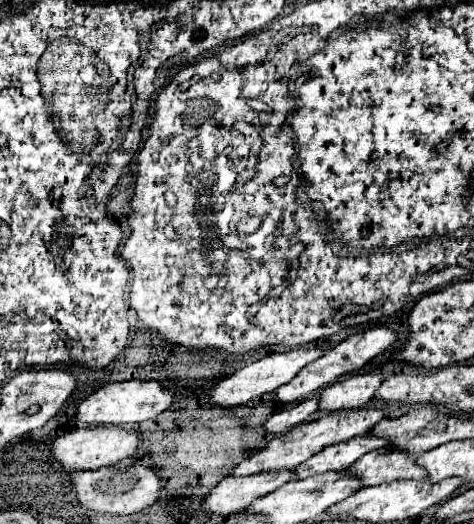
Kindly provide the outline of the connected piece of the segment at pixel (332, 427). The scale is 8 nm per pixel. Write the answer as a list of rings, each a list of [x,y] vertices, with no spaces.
[[[362,407],[356,411],[350,411],[346,415],[324,415],[316,421],[310,423],[302,423],[294,429],[290,429],[286,435],[278,435],[274,437],[262,451],[258,451],[256,455],[252,455],[250,459],[242,461],[232,475],[250,475],[250,473],[260,473],[260,471],[276,471],[276,469],[284,469],[284,467],[296,467],[300,463],[304,463],[306,459],[310,459],[312,455],[316,455],[318,451],[322,451],[328,445],[336,445],[342,441],[348,441],[356,435],[362,435],[366,431],[370,431],[374,427],[374,423],[384,419],[384,411],[380,407]]]

